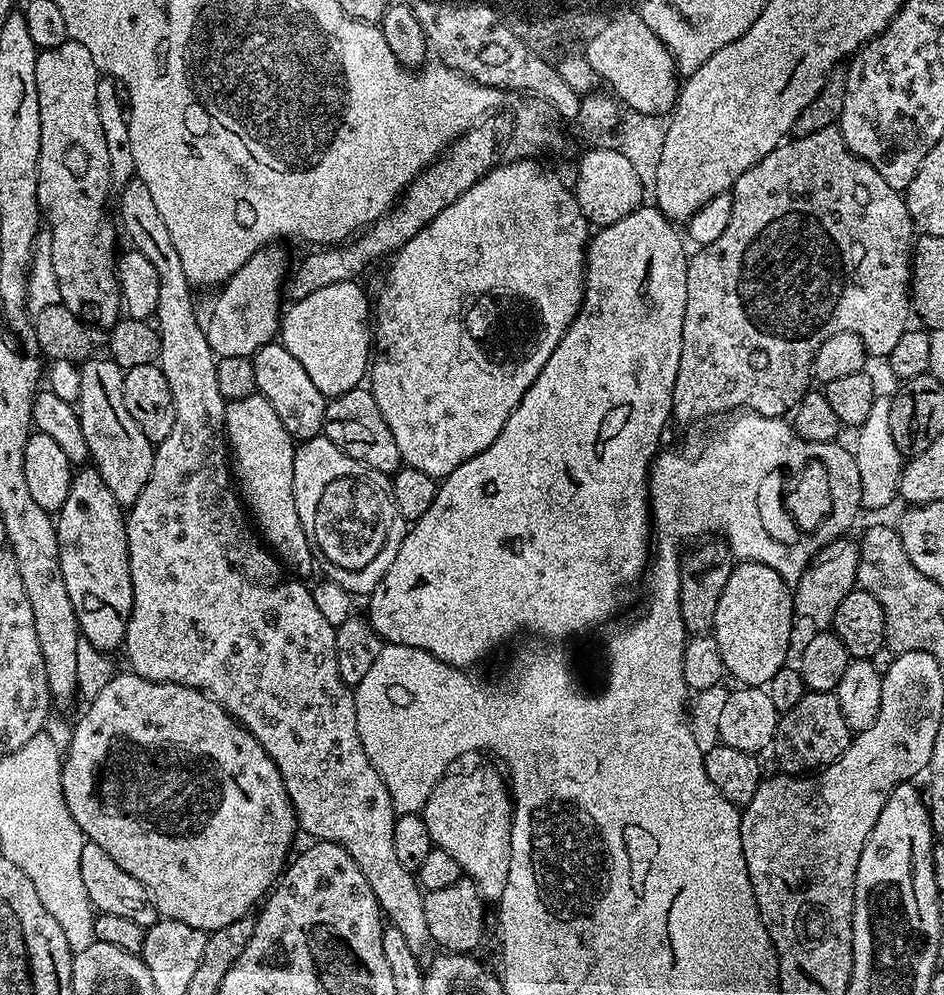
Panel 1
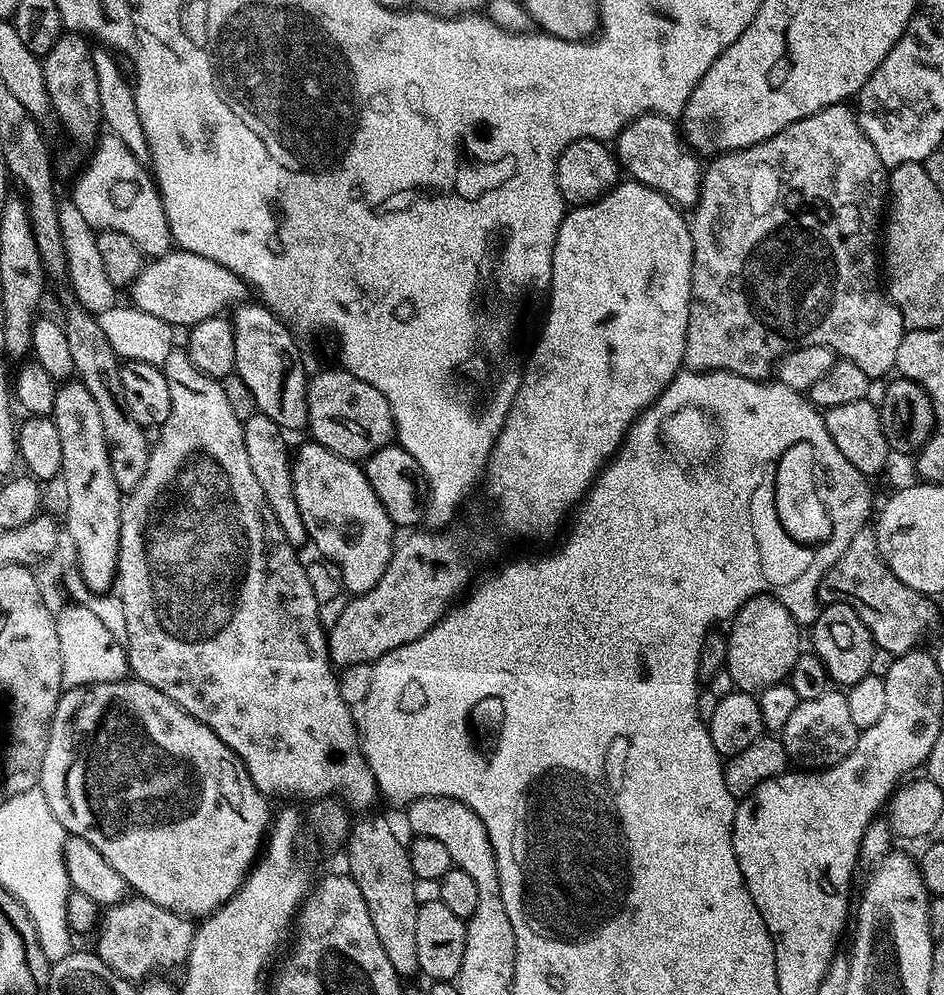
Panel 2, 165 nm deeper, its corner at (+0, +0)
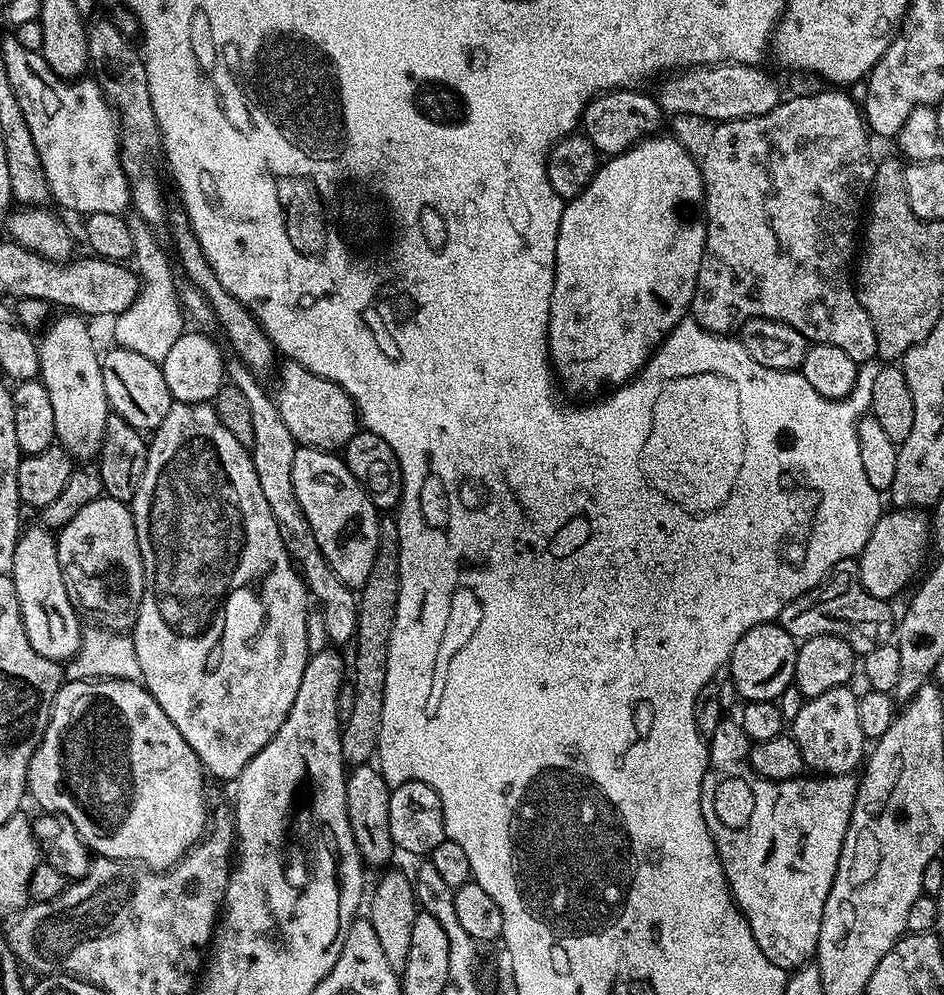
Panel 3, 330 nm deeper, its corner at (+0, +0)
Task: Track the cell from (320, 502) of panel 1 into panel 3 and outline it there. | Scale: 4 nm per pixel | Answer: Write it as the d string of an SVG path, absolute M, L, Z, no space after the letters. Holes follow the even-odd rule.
M297 447L294 454L294 494L298 494L302 514L306 514L306 522L310 522L310 530L314 530L314 538L318 538L318 546L334 574L338 574L349 588L361 588L366 578L370 578L370 566L374 566L374 554L380 541L380 516L354 474L350 474L339 455L324 452L321 448Z

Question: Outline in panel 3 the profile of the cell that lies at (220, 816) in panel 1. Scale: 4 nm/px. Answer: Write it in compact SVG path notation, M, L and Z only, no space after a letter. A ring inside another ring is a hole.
M72 678L60 685L52 703L52 712L48 715L48 725L44 727L44 734L40 737L39 744L32 754L28 764L27 791L41 804L44 812L60 812L78 830L84 843L96 856L105 856L115 860L131 860L153 870L173 868L187 852L200 843L210 824L210 807L204 797L204 780L206 773L204 765L200 763L198 754L190 750L190 742L178 734L178 726L166 718L166 710L154 702L154 698L143 683L134 680L93 680L91 678Z

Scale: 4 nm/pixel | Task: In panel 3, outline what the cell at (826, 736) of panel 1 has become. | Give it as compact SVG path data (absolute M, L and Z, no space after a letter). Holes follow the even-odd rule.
M835 688L805 699L798 718L790 722L790 734L798 742L798 750L802 750L805 765L816 771L813 773L846 776L855 773L865 759L866 741L858 718L858 696L850 689Z

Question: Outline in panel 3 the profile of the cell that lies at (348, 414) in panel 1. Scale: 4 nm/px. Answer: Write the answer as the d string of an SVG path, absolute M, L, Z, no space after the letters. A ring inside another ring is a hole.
M289 359L283 363L279 365L280 385L274 391L274 399L278 414L282 414L282 422L286 422L286 430L290 430L297 445L321 448L330 453L343 449L358 431L356 403L348 397L346 390L342 390L342 386L306 370L306 366Z

